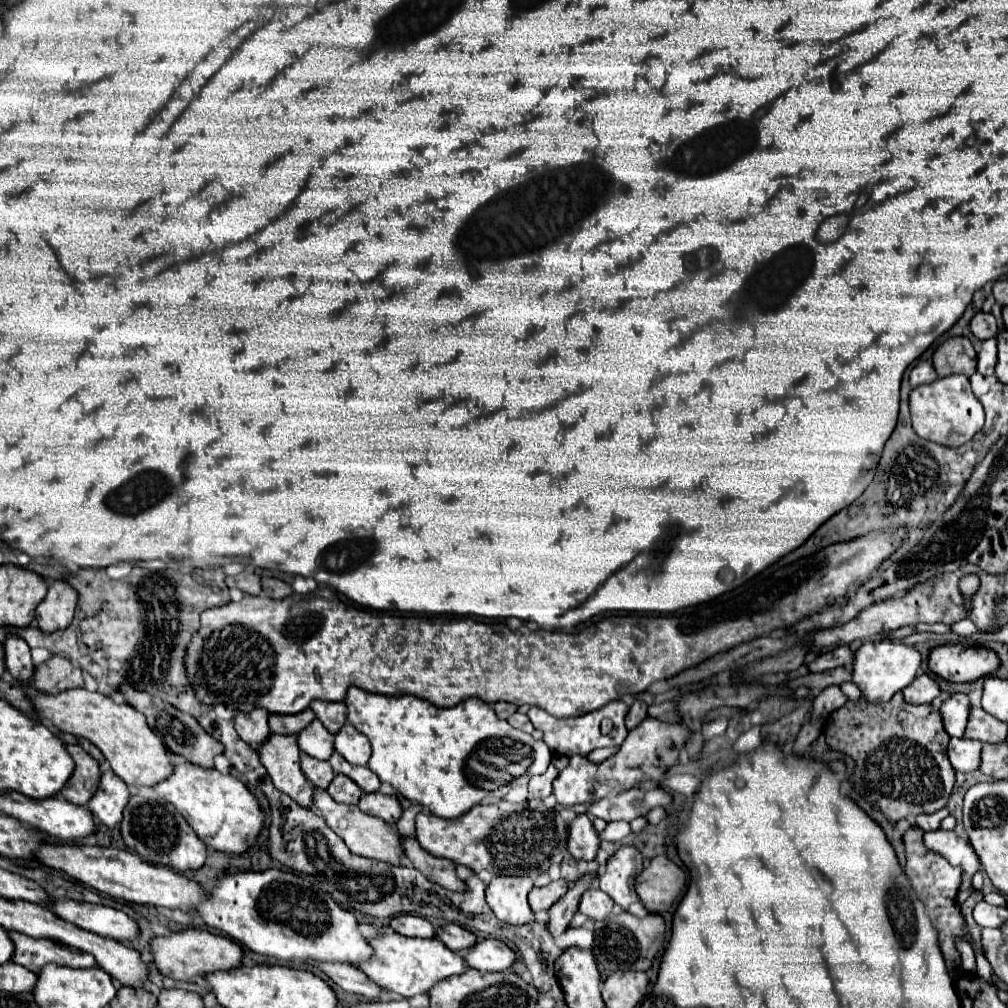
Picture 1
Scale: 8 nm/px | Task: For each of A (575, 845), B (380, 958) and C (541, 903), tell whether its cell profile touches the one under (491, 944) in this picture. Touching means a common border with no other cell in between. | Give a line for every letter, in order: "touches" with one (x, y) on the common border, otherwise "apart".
A: apart
B: touches (463, 960)
C: apart

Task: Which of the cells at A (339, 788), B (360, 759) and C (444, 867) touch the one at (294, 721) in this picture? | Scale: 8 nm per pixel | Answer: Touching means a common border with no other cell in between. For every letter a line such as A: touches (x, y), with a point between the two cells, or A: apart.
A: apart
B: apart
C: apart

